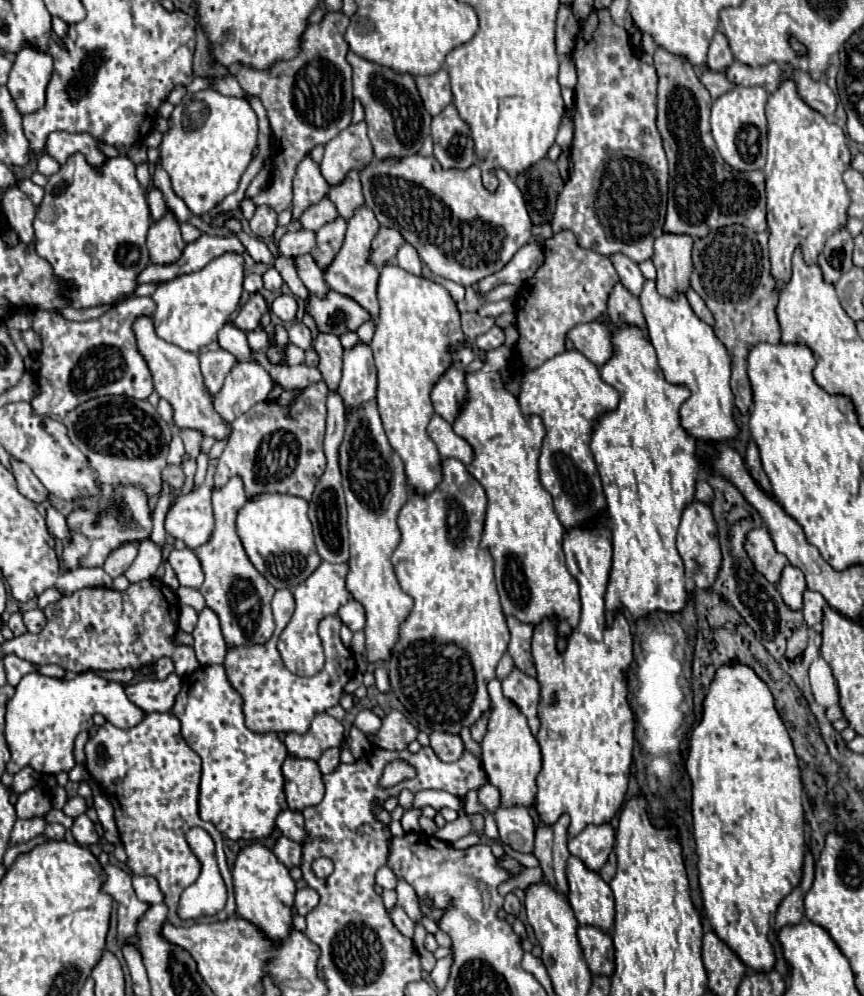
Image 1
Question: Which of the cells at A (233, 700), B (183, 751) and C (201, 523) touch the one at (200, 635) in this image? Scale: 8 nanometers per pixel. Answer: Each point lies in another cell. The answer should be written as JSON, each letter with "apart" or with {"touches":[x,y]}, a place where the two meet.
{"A":{"touches":[211,663]},"B":"apart","C":"apart"}

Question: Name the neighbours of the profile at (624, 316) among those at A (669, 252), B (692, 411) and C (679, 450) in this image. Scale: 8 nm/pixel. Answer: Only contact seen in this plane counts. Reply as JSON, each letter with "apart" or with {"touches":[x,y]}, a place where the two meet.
{"A":"apart","B":{"touches":[642,314]},"C":{"touches":[628,323]}}

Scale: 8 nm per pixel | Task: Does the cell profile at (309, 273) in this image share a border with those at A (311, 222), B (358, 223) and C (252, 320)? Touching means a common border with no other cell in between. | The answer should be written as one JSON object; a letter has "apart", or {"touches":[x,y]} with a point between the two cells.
{"A":"apart","B":{"touches":[325,279]},"C":"apart"}

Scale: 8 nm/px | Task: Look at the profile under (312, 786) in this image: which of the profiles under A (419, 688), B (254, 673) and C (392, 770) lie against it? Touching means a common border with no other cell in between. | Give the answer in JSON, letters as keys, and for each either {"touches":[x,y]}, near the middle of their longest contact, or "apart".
{"A":"apart","B":"apart","C":"apart"}

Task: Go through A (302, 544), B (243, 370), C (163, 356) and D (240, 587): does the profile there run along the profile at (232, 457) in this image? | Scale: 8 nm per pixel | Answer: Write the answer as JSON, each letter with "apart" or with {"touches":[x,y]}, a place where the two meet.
{"A":{"touches":[279,493]},"B":{"touches":[248,409]},"C":{"touches":[230,430]},"D":{"touches":[242,482]}}

